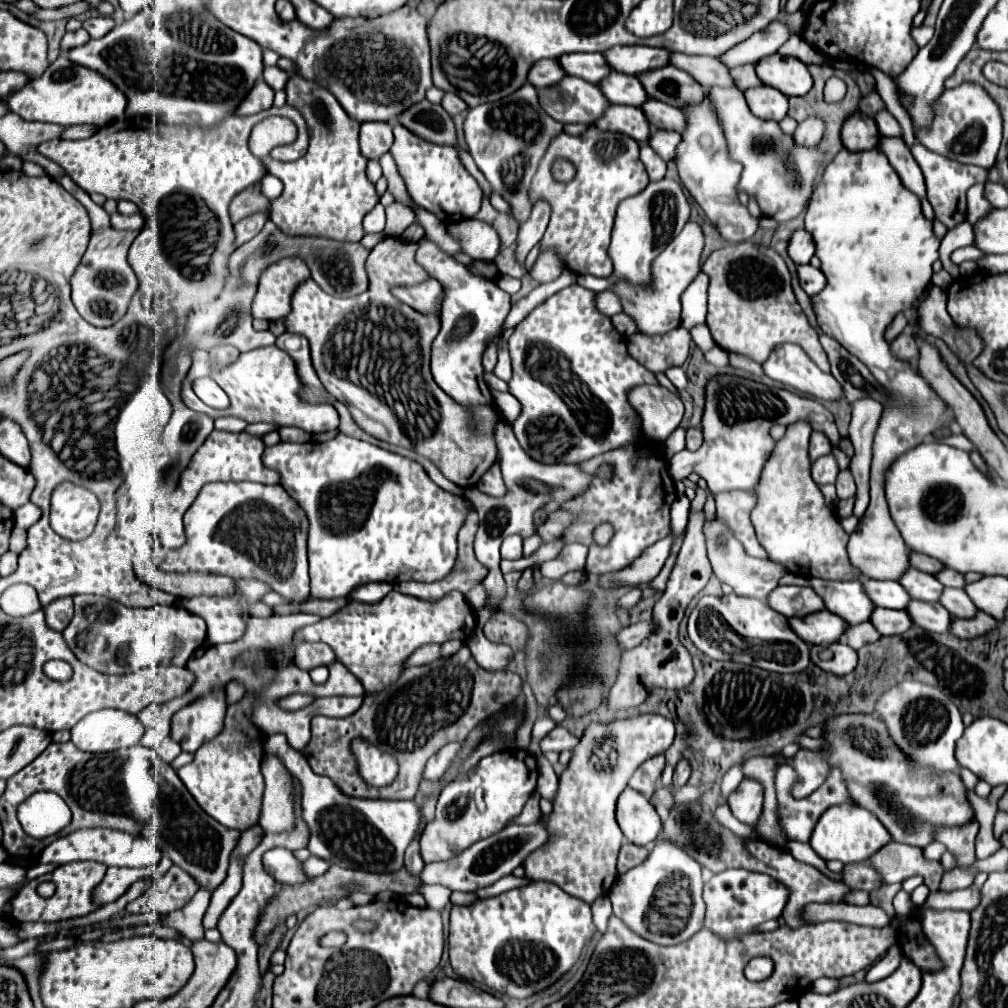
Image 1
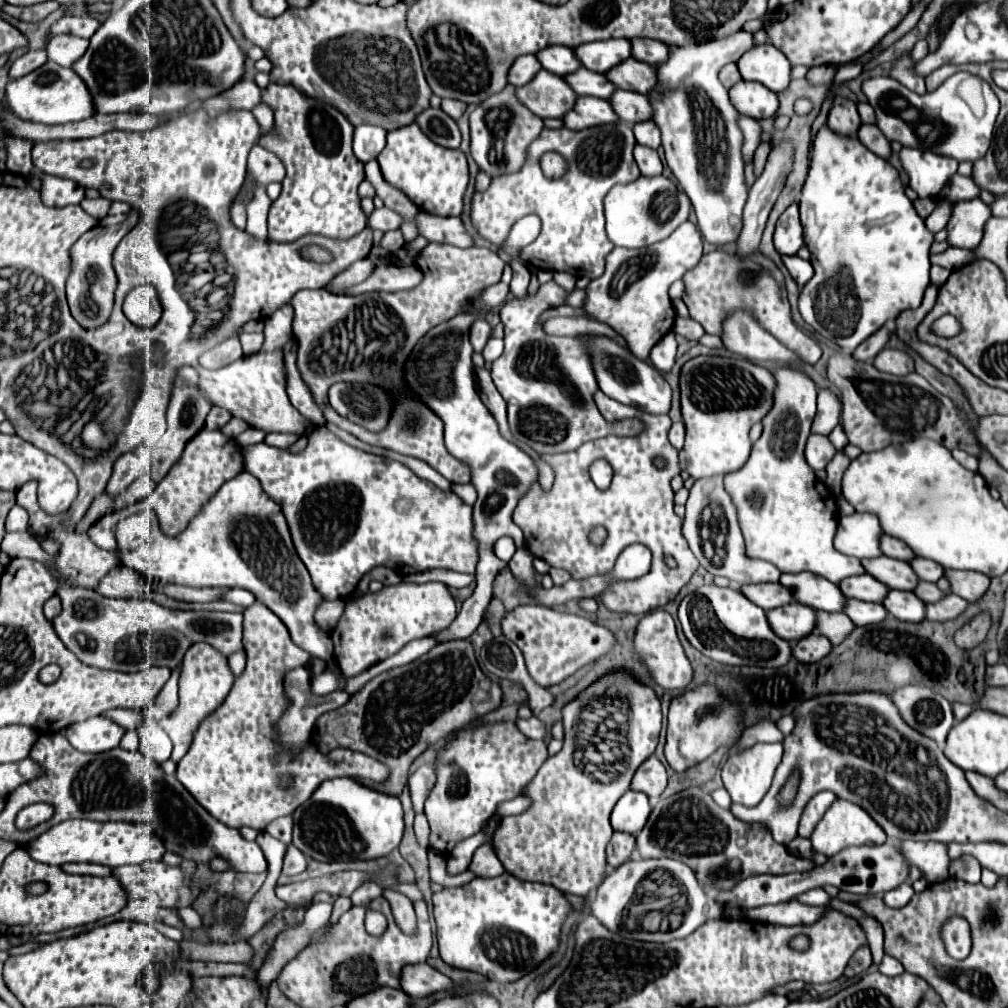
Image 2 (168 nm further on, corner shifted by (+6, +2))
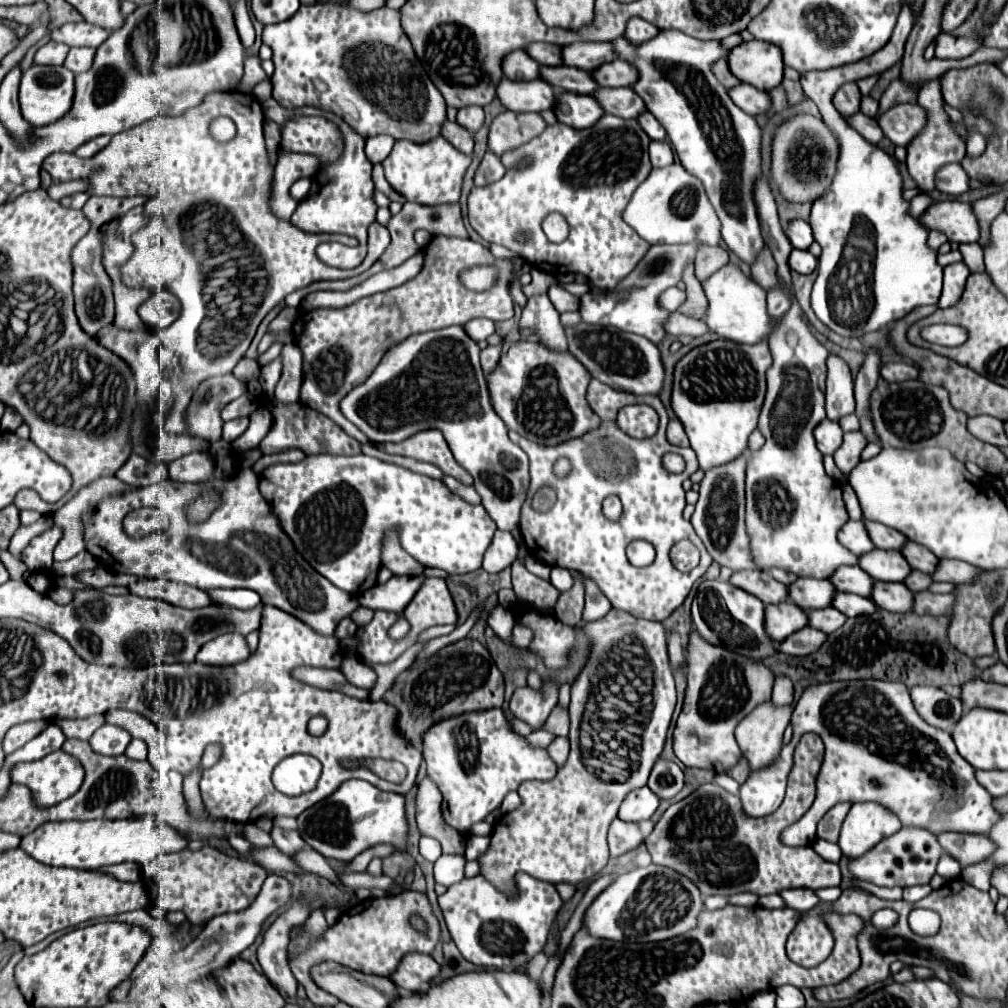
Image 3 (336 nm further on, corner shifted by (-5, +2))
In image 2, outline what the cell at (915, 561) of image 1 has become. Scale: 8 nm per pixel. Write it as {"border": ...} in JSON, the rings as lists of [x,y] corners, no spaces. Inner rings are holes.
{"border":[[[882,534],[880,538],[880,548],[886,556],[890,558],[896,558],[896,560],[902,560],[902,562],[910,562],[916,554],[898,538],[890,538],[888,534]]]}

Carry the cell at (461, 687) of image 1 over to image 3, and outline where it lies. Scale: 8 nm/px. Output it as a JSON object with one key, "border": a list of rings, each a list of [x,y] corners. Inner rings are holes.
{"border":[[[459,640],[441,648],[427,660],[415,662],[413,668],[399,674],[395,684],[383,696],[385,702],[393,704],[401,714],[397,728],[399,732],[411,740],[417,748],[421,748],[421,736],[435,722],[443,718],[451,718],[461,712],[471,710],[487,710],[503,706],[503,676],[491,658],[489,650],[477,642]]]}

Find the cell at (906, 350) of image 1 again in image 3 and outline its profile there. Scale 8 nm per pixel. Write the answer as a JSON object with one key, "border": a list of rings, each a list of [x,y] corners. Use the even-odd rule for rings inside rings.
{"border":[[[889,362],[881,366],[881,378],[889,382],[901,382],[901,380],[913,380],[919,376],[919,370],[905,362]]]}

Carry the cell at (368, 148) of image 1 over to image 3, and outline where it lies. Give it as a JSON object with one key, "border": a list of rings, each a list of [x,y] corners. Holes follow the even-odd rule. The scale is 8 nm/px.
{"border":[[[373,136],[373,138],[367,138],[367,144],[365,144],[365,154],[369,158],[371,164],[379,164],[383,162],[391,148],[393,148],[395,140],[391,136]]]}

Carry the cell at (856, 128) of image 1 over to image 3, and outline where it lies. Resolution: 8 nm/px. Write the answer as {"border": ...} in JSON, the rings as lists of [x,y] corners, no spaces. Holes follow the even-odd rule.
{"border":[[[855,82],[843,84],[843,86],[833,94],[833,106],[835,106],[843,116],[851,116],[851,114],[859,112],[861,92],[859,92],[857,84],[855,84]]]}

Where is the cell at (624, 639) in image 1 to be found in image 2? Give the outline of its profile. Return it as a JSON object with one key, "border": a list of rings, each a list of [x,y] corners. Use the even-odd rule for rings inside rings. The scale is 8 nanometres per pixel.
{"border":[[[544,606],[514,608],[512,612],[508,612],[504,616],[502,630],[504,630],[504,636],[510,638],[522,650],[526,668],[528,668],[528,674],[532,676],[532,680],[544,688],[560,684],[562,680],[566,680],[580,668],[588,666],[594,660],[598,660],[600,656],[608,654],[616,644],[616,636],[608,628],[598,626],[596,622],[592,622],[588,618],[566,614],[566,612],[560,614],[560,612],[556,612],[552,608],[544,608]]]}

